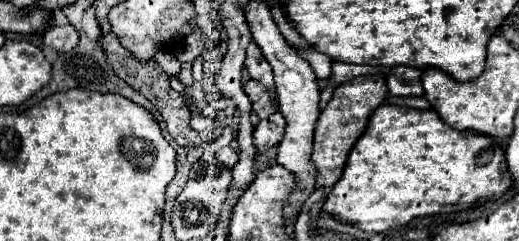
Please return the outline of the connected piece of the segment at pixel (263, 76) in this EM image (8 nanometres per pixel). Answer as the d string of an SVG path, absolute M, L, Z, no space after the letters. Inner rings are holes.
M250 42L248 50L246 50L246 62L244 62L250 78L258 80L260 84L266 86L266 92L272 96L272 100L276 102L276 86L274 86L274 76L272 76L272 68L266 62L266 58L262 56L262 50Z

